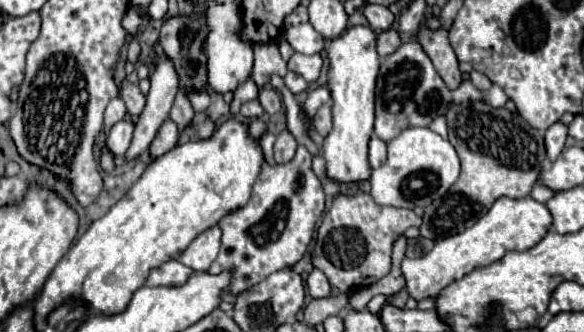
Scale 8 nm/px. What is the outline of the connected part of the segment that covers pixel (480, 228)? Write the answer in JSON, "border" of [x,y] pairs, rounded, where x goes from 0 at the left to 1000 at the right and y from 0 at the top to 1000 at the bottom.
{"border":[[[908,590],[877,602],[877,596],[853,596],[846,620],[836,633],[832,651],[825,651],[808,687],[795,693],[791,705],[767,711],[719,777],[692,777],[688,789],[688,819],[695,837],[695,873],[699,892],[709,898],[712,910],[726,898],[747,898],[771,849],[795,837],[815,807],[836,801],[849,783],[856,783],[866,759],[894,759],[911,741],[918,741],[945,681],[945,651],[938,627]]]}

